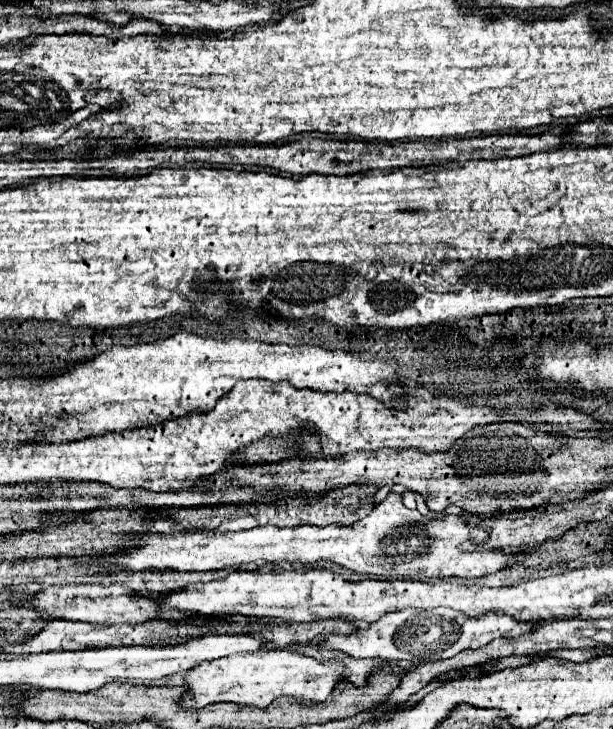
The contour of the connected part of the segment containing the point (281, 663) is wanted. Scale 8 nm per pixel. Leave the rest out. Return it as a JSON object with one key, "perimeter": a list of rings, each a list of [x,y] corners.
{"perimeter":[[[264,650],[248,654],[232,654],[216,662],[202,662],[186,676],[186,694],[182,700],[184,708],[206,706],[214,702],[232,702],[248,706],[268,706],[278,696],[294,696],[310,702],[324,702],[338,680],[344,678],[344,666],[336,660],[320,662],[290,650]]]}

